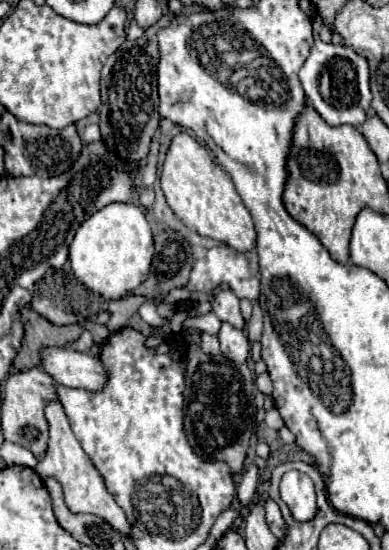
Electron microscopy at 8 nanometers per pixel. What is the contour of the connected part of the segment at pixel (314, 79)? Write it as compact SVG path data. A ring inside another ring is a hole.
M318 37L310 49L308 59L300 69L300 83L306 93L306 101L322 115L328 125L354 125L360 127L366 121L372 93L368 79L368 61L346 45L322 43Z

